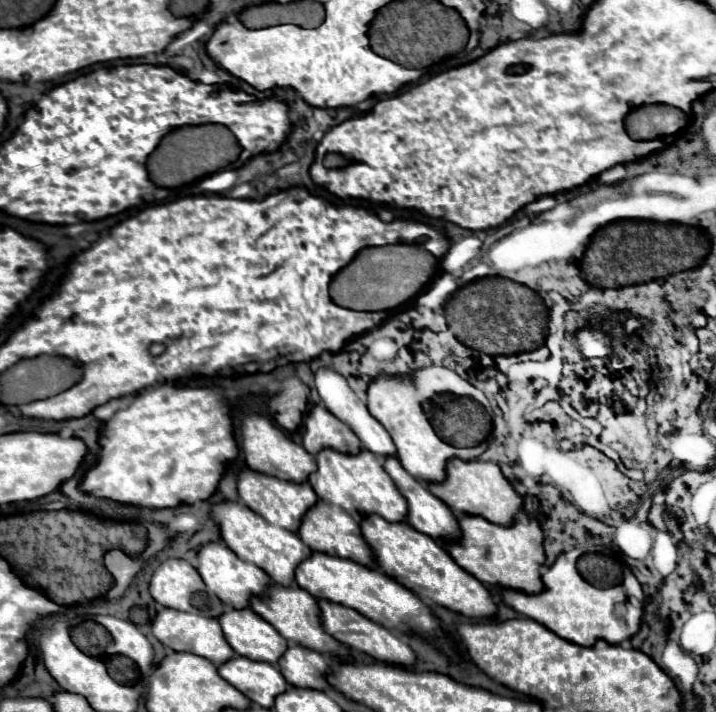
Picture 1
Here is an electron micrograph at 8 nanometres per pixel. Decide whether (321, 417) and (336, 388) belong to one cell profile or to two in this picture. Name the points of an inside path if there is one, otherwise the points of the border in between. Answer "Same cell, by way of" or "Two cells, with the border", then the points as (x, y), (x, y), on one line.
Two cells, with the border (322, 403), (328, 408), (328, 411), (331, 411), (338, 419), (347, 423), (352, 428), (352, 431), (355, 431), (355, 434), (361, 441), (361, 448)

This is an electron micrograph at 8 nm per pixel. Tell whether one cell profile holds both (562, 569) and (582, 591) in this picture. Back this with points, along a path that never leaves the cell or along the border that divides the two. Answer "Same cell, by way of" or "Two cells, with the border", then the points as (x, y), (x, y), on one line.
Same cell, by way of (574, 579)

